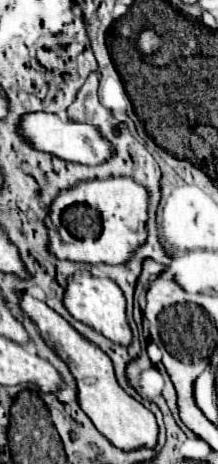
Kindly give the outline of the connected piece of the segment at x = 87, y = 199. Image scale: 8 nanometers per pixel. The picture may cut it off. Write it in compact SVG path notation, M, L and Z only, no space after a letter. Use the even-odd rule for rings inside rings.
M107 178L107 180L85 180L75 186L61 190L51 202L49 214L45 216L47 230L47 250L59 260L83 262L83 264L123 264L145 240L145 220L147 220L147 190L131 178ZM95 216L99 216L99 232L95 232Z

